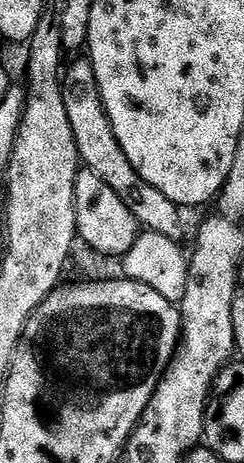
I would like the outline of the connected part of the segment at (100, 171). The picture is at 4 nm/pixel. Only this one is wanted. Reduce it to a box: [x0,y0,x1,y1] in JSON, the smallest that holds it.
[61,59,185,243]

